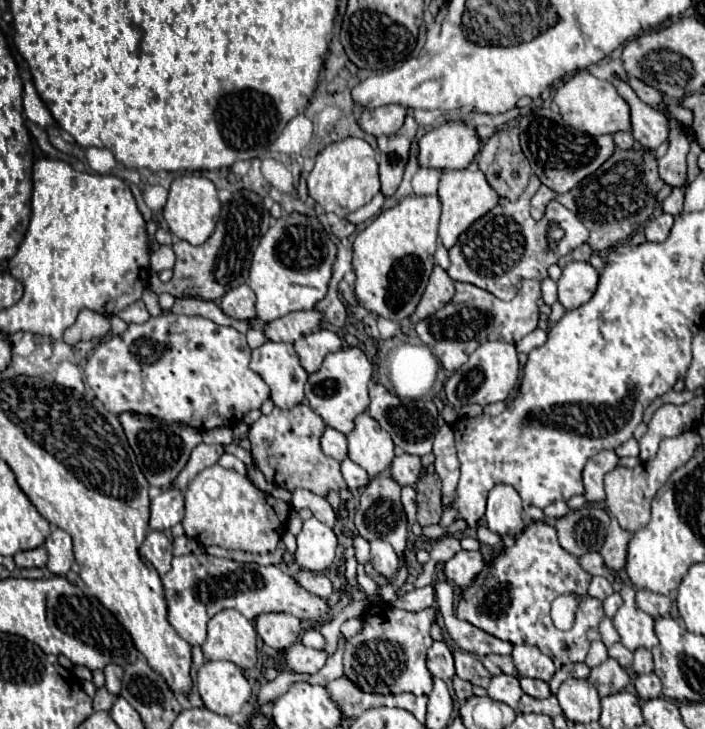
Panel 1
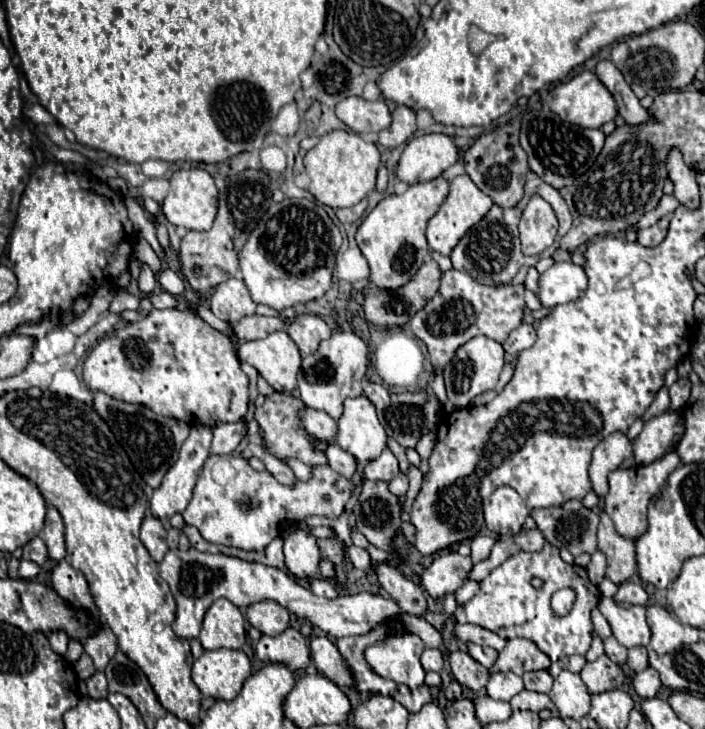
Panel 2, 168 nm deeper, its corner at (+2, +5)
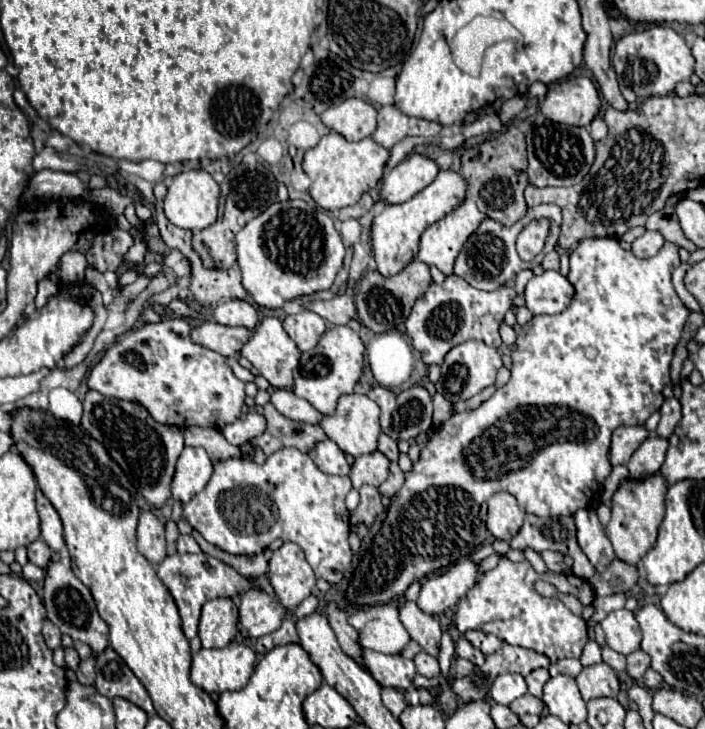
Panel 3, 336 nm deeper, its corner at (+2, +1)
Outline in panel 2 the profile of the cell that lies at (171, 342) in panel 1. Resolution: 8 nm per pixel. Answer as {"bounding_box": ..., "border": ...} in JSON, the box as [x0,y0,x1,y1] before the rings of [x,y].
{"bounding_box":[83,310,249,428],"border":[[[151,310],[143,320],[129,322],[107,334],[87,354],[83,362],[83,382],[93,392],[103,392],[115,400],[147,406],[155,414],[177,418],[189,426],[205,424],[213,428],[225,422],[237,422],[245,416],[249,406],[249,378],[241,370],[233,336],[211,328],[191,310]]]}

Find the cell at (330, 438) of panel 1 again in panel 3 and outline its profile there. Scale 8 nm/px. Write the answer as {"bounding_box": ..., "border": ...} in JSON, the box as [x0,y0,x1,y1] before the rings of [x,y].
{"bounding_box":[269,390,321,424],"border":[[[273,390],[269,400],[279,414],[283,414],[289,420],[303,420],[309,424],[319,424],[321,414],[307,404],[307,400],[295,396],[291,390]]]}

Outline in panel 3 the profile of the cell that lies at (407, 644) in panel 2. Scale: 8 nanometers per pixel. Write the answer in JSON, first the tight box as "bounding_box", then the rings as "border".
{"bounding_box":[363,650,417,690],"border":[[[363,650],[363,658],[365,658],[365,668],[367,672],[381,684],[381,686],[391,686],[391,688],[399,688],[399,690],[407,690],[413,684],[413,676],[417,674],[413,660],[403,658],[401,654],[381,654],[375,650]]]}

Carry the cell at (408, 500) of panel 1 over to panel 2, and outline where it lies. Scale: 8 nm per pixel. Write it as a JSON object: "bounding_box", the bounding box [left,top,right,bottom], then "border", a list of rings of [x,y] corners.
{"bounding_box":[389,474,409,496],"border":[[[405,474],[395,476],[395,480],[389,482],[389,490],[391,490],[395,496],[405,496],[405,492],[409,490],[409,478],[407,478]]]}

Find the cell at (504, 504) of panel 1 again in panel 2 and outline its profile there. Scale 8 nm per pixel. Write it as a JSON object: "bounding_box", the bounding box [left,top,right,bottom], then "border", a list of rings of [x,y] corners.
{"bounding_box":[483,486,529,536],"border":[[[499,486],[483,507],[485,524],[499,536],[515,536],[521,532],[529,508],[509,486]]]}

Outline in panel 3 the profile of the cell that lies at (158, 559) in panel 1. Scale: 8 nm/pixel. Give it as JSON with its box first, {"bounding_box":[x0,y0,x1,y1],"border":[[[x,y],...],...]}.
{"bounding_box":[137,512,165,564],"border":[[[153,512],[139,514],[137,526],[137,550],[151,562],[161,564],[165,554],[165,526]]]}

